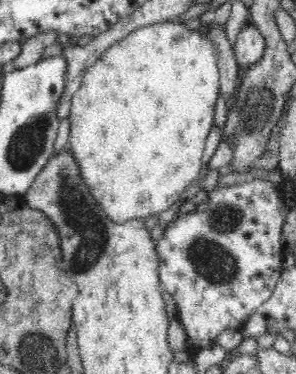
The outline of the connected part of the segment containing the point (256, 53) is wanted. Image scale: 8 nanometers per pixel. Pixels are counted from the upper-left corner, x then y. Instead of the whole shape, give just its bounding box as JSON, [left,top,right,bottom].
[235,23,265,67]

